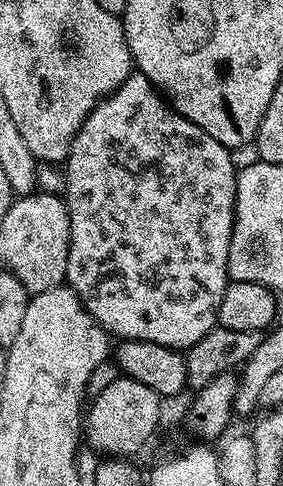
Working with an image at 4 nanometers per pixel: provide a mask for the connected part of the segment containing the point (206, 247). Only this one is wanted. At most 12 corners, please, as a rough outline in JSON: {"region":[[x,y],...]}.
{"region":[[134,72],[64,160],[65,282],[114,339],[217,325],[230,147]]}

